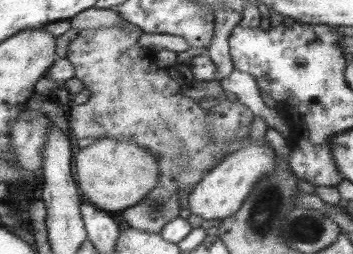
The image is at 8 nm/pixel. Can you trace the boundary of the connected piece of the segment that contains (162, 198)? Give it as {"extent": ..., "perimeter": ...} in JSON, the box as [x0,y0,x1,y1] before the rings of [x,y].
{"extent":[65,21,255,234],"perimeter":[[[127,21],[117,26],[80,30],[77,38],[70,42],[65,58],[75,65],[76,77],[84,83],[84,89],[90,92],[90,97],[85,104],[75,104],[69,108],[67,118],[75,140],[89,137],[116,138],[134,142],[137,146],[147,148],[156,156],[160,166],[159,184],[143,201],[125,209],[121,216],[134,230],[160,234],[169,222],[185,214],[186,201],[178,198],[179,187],[196,186],[203,180],[205,173],[212,171],[225,158],[229,152],[229,144],[249,137],[255,115],[245,104],[237,100],[218,100],[213,108],[203,110],[199,106],[200,101],[184,97],[182,90],[188,84],[181,86],[175,83],[165,69],[157,68],[153,64],[153,52],[140,46],[141,36],[143,36],[141,27]]]}

